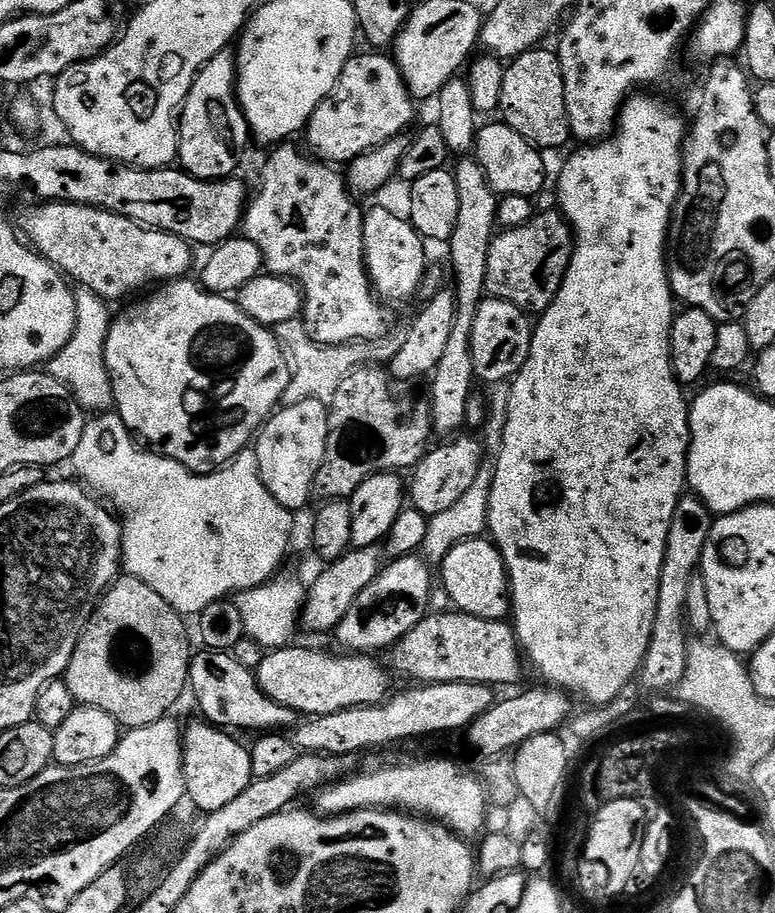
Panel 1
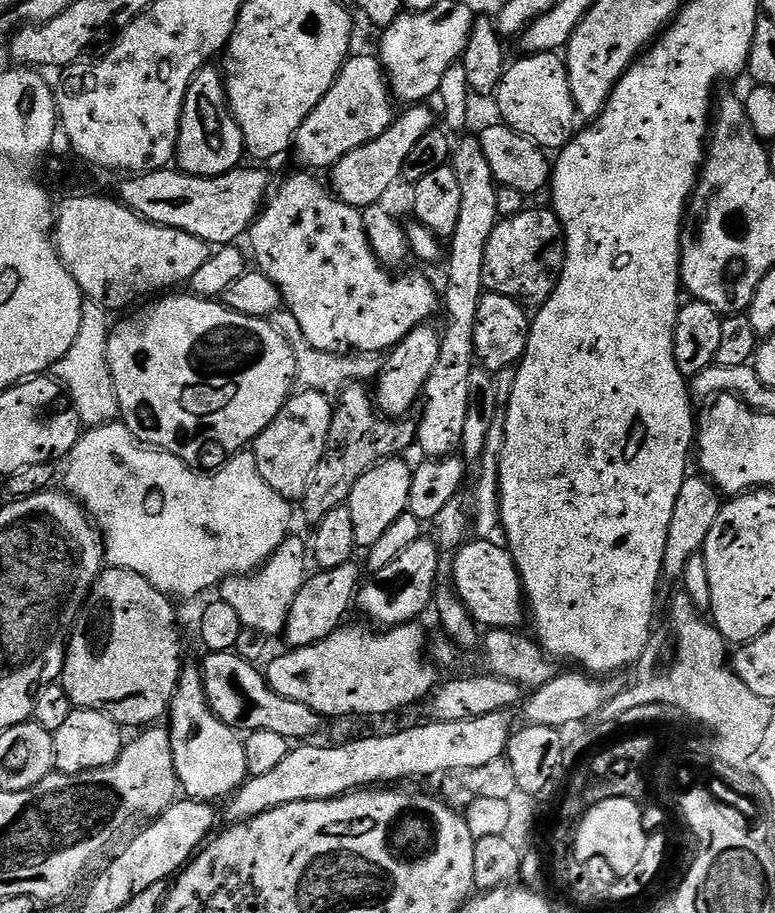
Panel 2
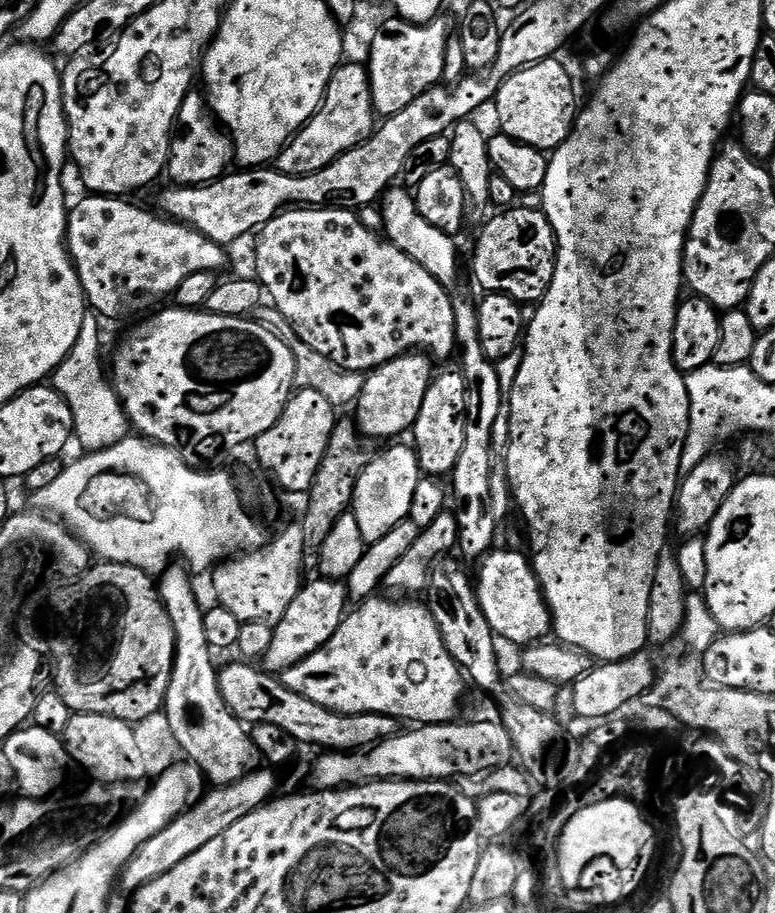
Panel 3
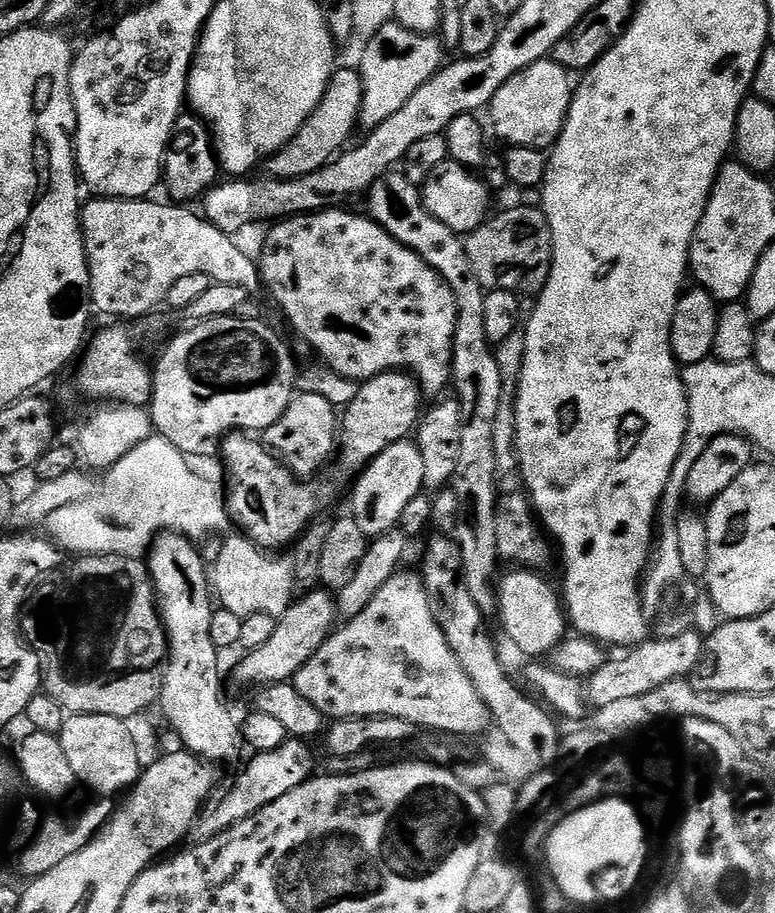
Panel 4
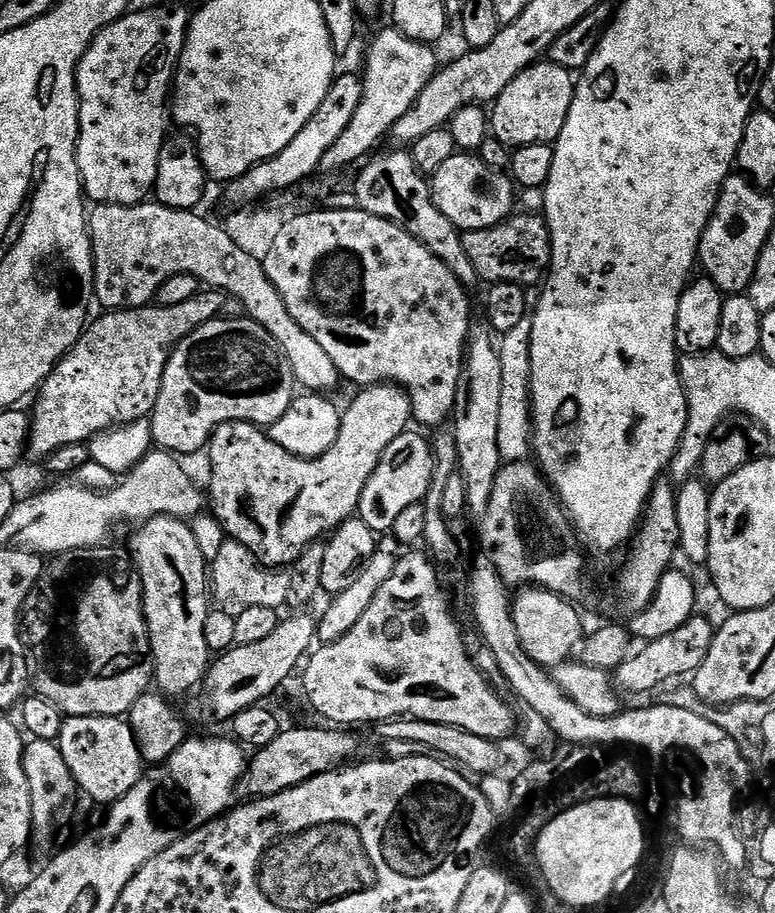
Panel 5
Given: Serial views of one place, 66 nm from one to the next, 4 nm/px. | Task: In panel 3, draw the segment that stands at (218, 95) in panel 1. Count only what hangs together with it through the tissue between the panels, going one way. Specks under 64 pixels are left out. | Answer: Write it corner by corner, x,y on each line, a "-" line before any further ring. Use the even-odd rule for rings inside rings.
189,91
178,110
166,169
167,179
172,179
169,180
172,184
185,188
193,188
195,184
209,184
220,179
229,171
234,160
231,136
213,119
207,99
197,92

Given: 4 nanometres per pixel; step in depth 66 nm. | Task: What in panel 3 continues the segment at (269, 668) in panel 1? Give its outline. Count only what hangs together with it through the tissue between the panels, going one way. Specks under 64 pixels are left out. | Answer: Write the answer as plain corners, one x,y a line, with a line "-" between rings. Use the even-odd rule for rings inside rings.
412,598
380,599
365,600
359,606
353,607
338,626
334,638
326,642
326,646
284,671
284,684
294,690
294,694
302,694
302,698
310,698
310,702
318,702
318,706
324,706
331,712
373,712
393,716
401,722
412,720
408,722
416,726
455,721
460,699
464,696
466,680
454,658
450,658
444,648
442,634
430,614
427,603
417,602

